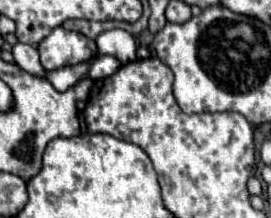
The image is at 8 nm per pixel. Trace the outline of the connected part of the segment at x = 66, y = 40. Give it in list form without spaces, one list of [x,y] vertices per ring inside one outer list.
[[[62,26],[54,28],[50,36],[46,36],[40,44],[42,66],[48,70],[56,70],[62,66],[72,66],[88,60],[96,54],[96,42],[86,38],[84,34],[70,32]]]

